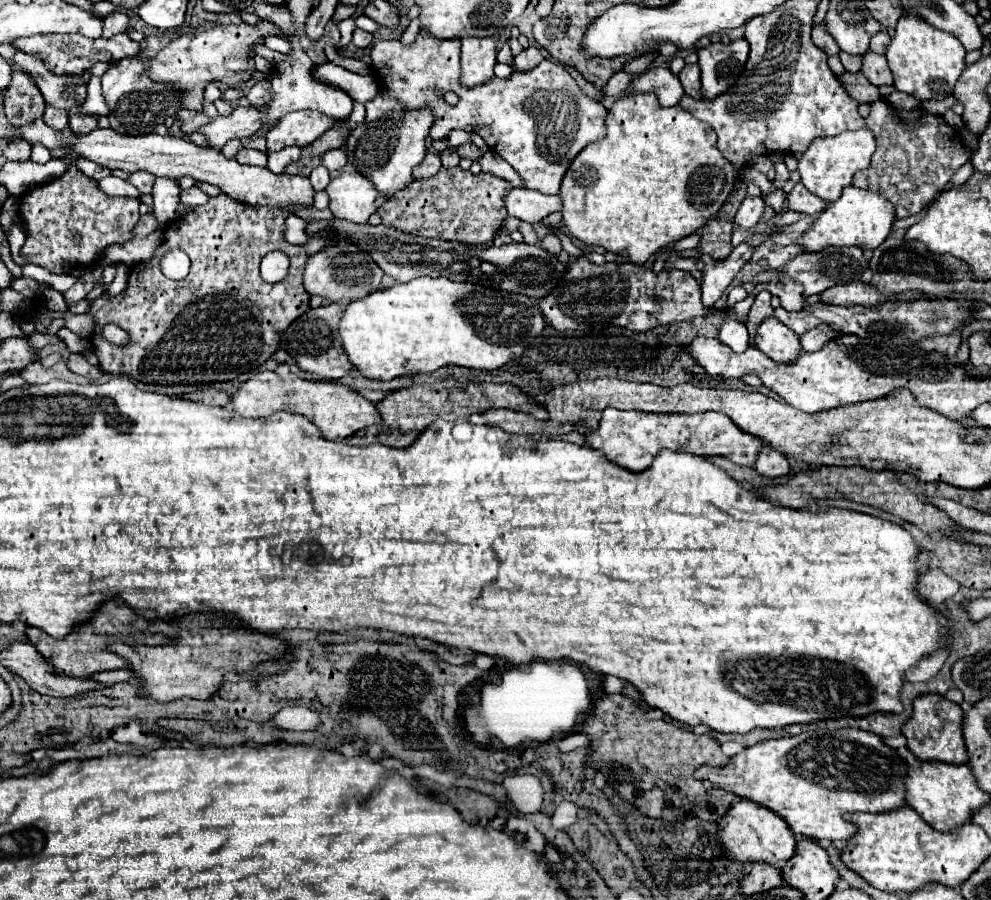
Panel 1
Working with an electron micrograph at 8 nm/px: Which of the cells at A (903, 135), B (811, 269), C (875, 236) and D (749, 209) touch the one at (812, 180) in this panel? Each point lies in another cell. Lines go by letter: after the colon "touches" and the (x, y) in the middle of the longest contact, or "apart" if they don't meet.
A: touches (872, 154)
B: apart
C: touches (841, 194)
D: apart

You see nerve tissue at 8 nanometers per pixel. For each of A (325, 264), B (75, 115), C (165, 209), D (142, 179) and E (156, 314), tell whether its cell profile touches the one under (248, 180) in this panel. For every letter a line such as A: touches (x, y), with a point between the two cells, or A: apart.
A: apart
B: touches (82, 134)
C: touches (166, 178)
D: touches (144, 171)
E: touches (248, 204)

